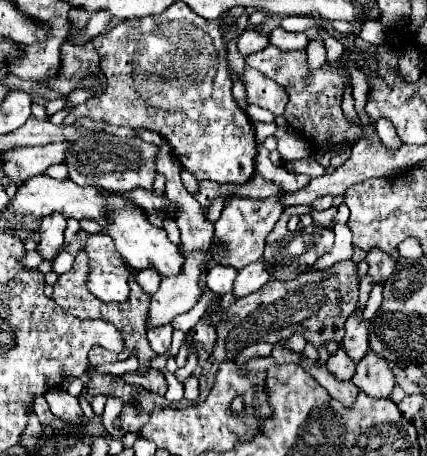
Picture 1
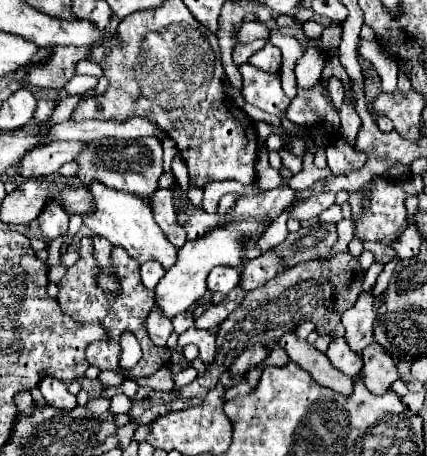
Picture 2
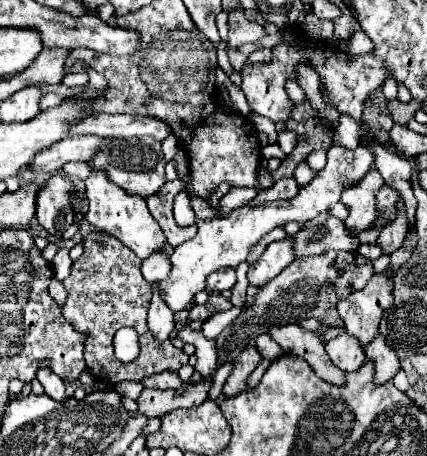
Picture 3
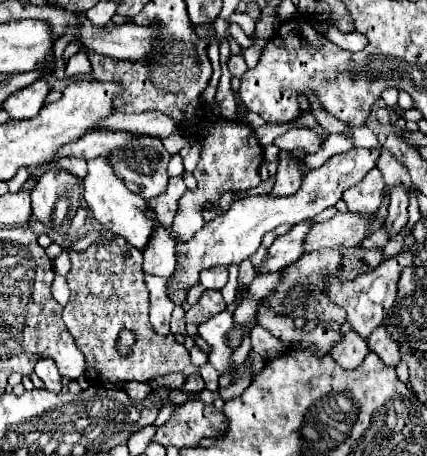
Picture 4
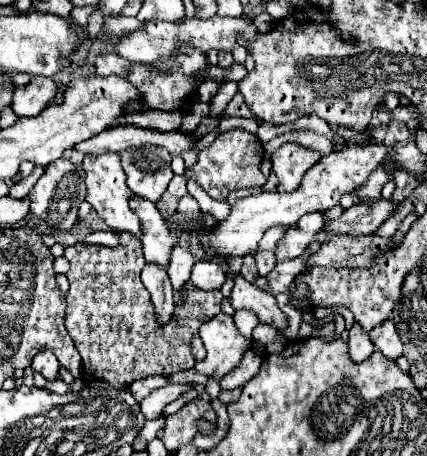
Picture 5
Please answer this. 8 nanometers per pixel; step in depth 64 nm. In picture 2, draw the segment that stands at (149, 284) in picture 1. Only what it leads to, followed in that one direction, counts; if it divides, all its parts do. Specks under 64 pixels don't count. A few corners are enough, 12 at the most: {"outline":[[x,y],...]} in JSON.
{"outline":[[156,260],[140,266],[142,282],[152,288],[162,280],[166,268]]}

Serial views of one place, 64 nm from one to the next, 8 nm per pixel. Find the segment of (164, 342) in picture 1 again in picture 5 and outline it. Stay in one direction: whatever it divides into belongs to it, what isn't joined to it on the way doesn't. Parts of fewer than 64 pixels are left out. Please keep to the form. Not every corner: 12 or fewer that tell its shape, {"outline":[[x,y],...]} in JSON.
{"outline":[[146,264],[142,282],[152,296],[158,322],[174,310],[168,268]]}

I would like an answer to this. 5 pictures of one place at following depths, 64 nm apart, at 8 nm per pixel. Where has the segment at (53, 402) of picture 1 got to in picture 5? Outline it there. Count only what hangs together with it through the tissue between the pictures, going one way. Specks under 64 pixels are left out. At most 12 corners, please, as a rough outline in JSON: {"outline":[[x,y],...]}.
{"outline":[[44,350],[34,356],[32,368],[46,380],[58,378],[58,360]]}

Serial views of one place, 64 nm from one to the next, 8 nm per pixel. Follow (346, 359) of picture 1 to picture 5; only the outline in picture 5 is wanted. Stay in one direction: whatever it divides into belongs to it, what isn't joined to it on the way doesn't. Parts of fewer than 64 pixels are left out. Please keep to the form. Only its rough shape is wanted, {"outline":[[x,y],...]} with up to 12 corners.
{"outline":[[350,328],[350,356],[354,362],[372,354],[372,340],[360,328]]}

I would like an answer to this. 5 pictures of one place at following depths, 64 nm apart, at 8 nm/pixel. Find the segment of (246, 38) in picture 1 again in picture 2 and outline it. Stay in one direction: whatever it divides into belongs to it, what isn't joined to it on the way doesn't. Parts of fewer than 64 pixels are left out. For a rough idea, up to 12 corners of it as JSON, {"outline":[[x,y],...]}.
{"outline":[[266,40],[236,44],[232,52],[234,64],[248,62],[252,52],[260,50]]}

